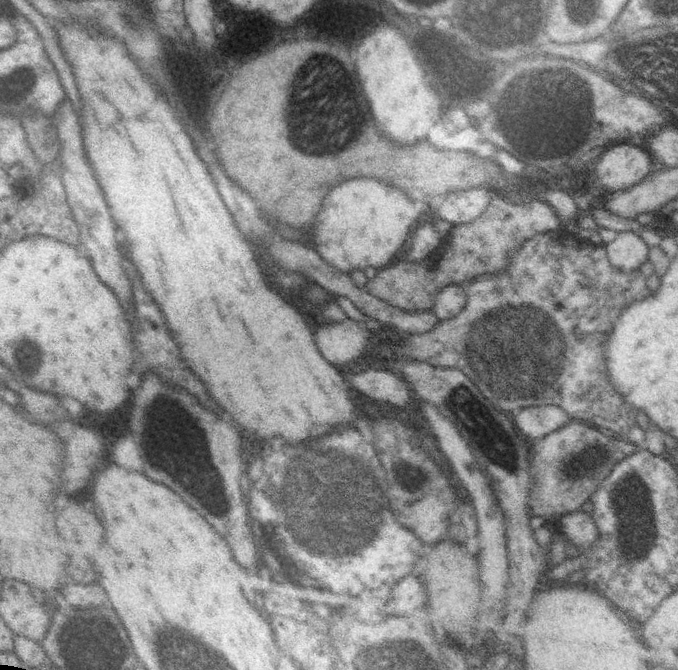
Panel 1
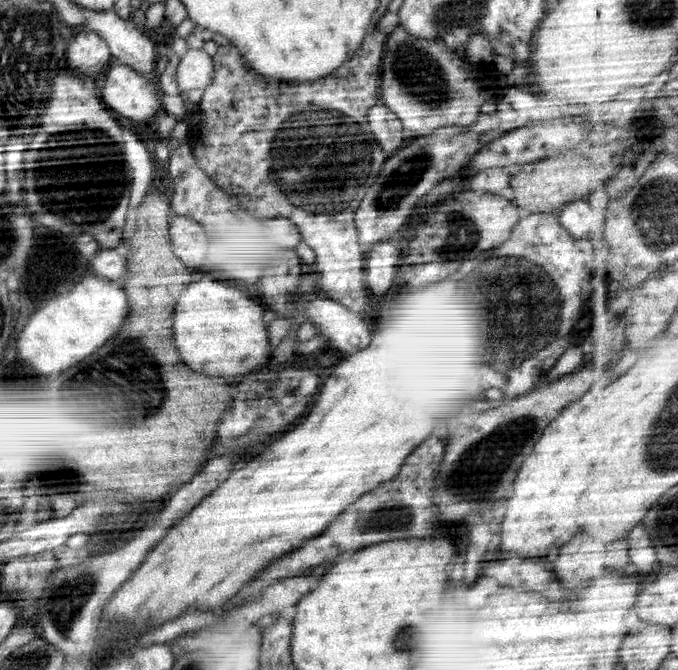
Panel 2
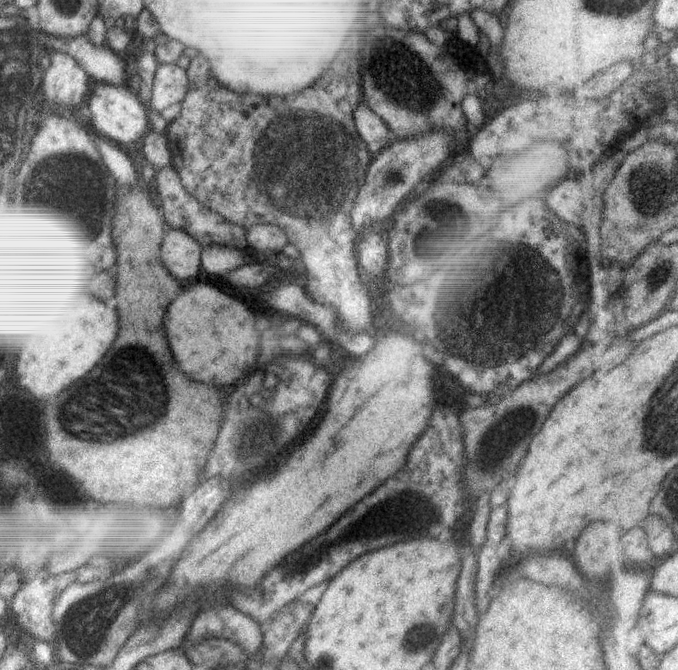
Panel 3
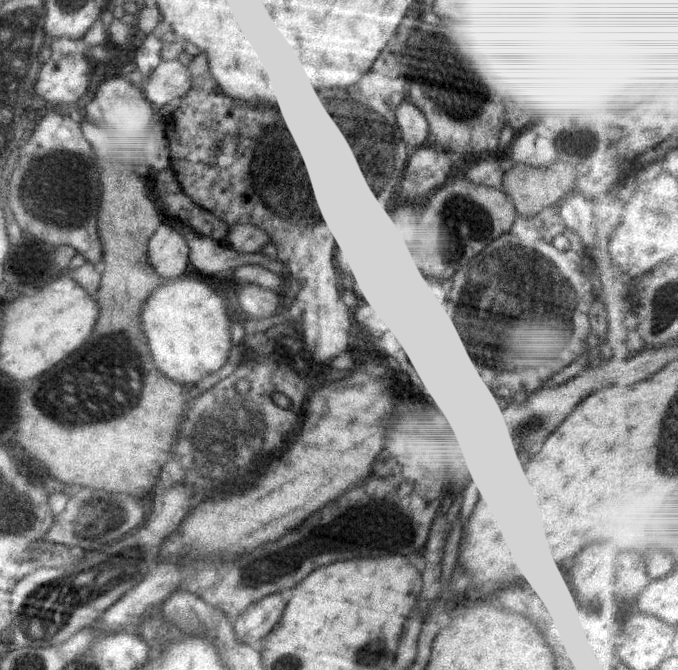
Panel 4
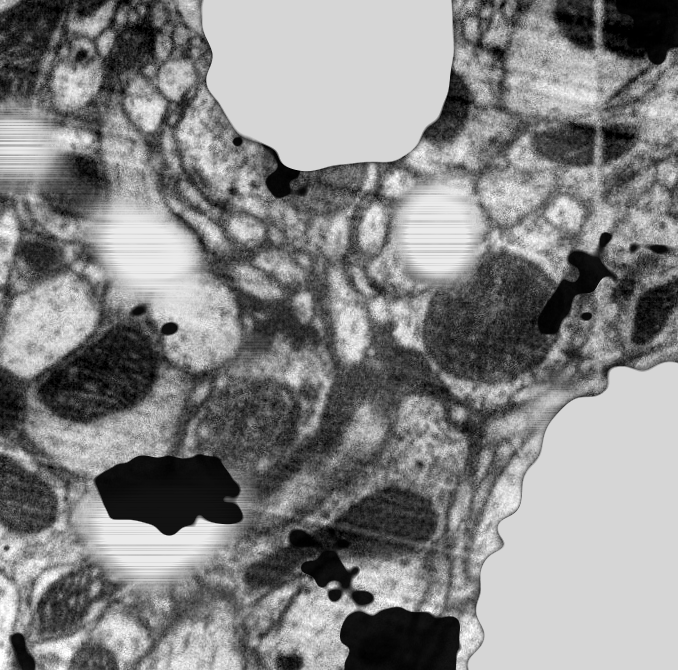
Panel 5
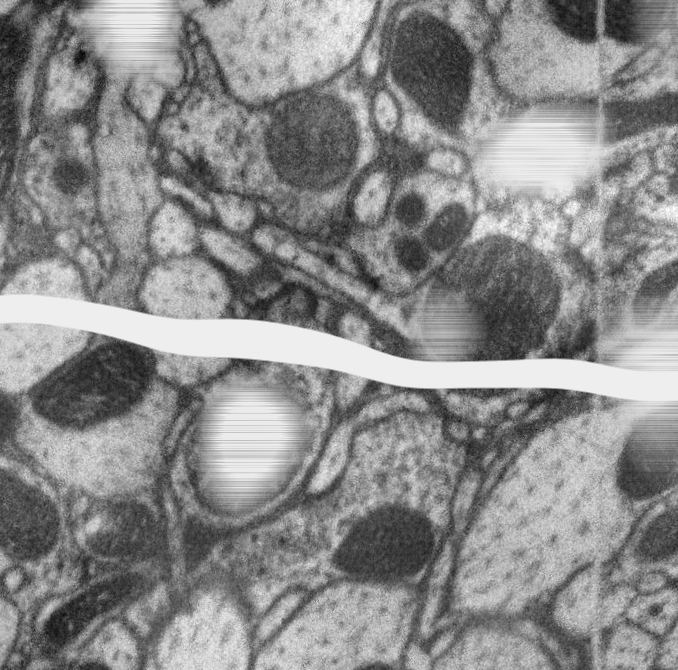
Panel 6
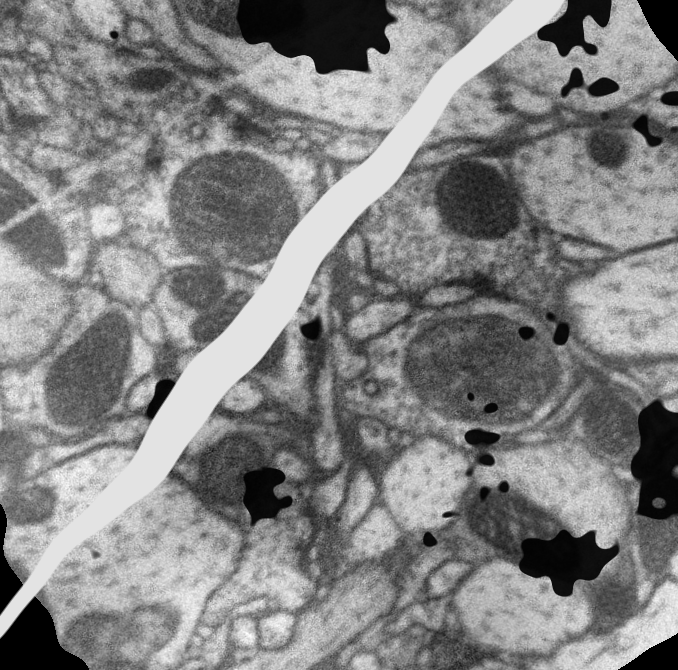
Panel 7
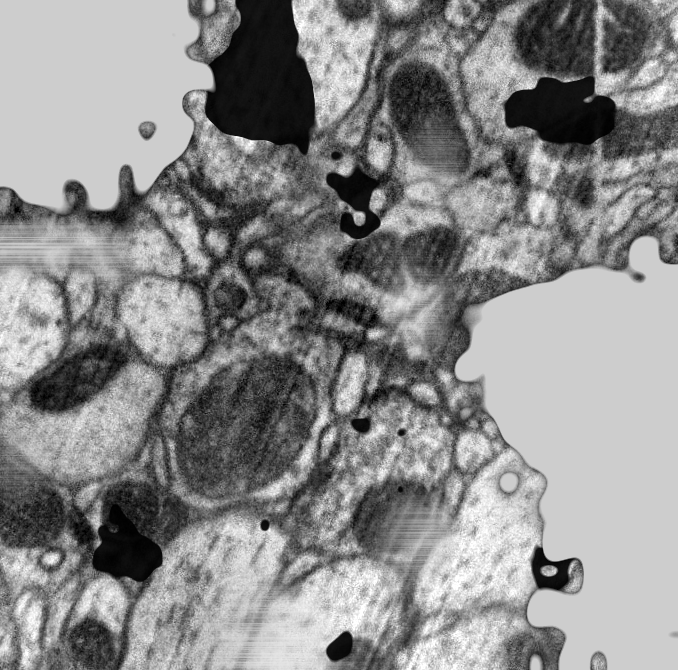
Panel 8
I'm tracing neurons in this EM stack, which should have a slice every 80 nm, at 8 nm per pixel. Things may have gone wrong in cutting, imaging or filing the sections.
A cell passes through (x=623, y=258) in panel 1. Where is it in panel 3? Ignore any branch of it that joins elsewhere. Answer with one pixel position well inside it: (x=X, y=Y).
(x=169, y=86)

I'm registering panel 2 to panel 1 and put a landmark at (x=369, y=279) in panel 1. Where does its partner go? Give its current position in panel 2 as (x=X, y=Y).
(x=279, y=316)

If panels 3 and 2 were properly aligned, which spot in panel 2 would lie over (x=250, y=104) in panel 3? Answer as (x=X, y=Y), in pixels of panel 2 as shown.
(x=268, y=98)

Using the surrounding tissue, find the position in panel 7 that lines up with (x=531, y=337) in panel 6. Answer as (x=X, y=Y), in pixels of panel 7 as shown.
(x=234, y=157)

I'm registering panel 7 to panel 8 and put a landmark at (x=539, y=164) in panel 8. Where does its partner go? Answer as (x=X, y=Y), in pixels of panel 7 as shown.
(x=72, y=253)

